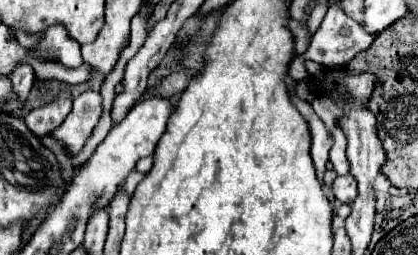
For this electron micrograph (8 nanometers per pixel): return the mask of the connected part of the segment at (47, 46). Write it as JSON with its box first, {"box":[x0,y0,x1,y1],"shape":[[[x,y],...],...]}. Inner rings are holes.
{"box":[27,25,83,67],"shape":[[[63,25],[47,27],[39,37],[37,47],[31,47],[27,51],[41,61],[57,61],[65,67],[79,67],[83,63],[77,41],[69,37]]]}

